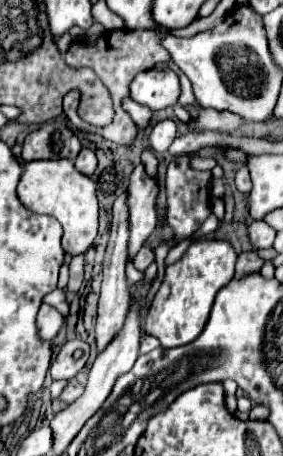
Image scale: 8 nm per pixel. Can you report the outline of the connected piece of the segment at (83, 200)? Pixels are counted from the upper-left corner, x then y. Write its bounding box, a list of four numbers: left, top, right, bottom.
[18,159,98,255]

